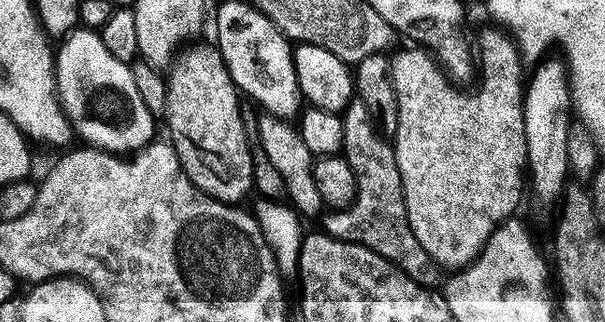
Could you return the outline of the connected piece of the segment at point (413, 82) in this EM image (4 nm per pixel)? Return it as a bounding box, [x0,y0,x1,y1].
[391,28,526,271]

